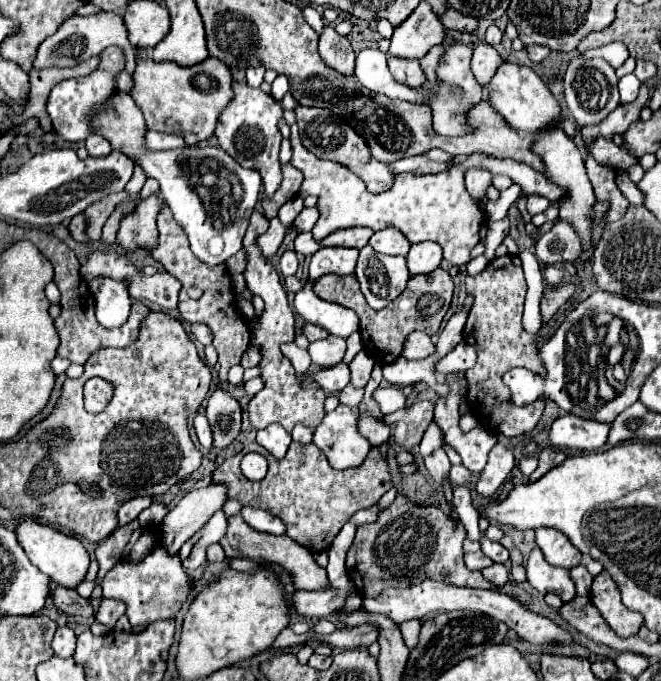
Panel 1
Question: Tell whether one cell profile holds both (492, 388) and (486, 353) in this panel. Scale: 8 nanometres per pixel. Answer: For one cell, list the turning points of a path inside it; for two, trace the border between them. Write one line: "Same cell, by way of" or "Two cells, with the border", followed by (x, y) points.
Same cell, by way of (494, 380)

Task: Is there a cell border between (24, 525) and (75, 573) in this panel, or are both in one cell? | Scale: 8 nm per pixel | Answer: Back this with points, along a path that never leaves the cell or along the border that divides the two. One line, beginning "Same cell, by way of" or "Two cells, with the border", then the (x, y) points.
Same cell, by way of (48, 553)

